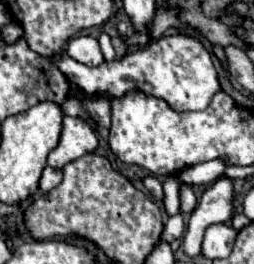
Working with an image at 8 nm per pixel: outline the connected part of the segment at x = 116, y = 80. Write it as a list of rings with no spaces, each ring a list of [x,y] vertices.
[[[187,34],[163,36],[131,54],[125,54],[121,60],[113,60],[111,64],[103,62],[99,66],[85,66],[69,56],[63,56],[53,64],[69,82],[75,82],[87,94],[101,92],[107,96],[123,96],[127,90],[139,88],[155,98],[167,100],[173,110],[205,110],[211,98],[221,90],[209,52],[197,38]]]

